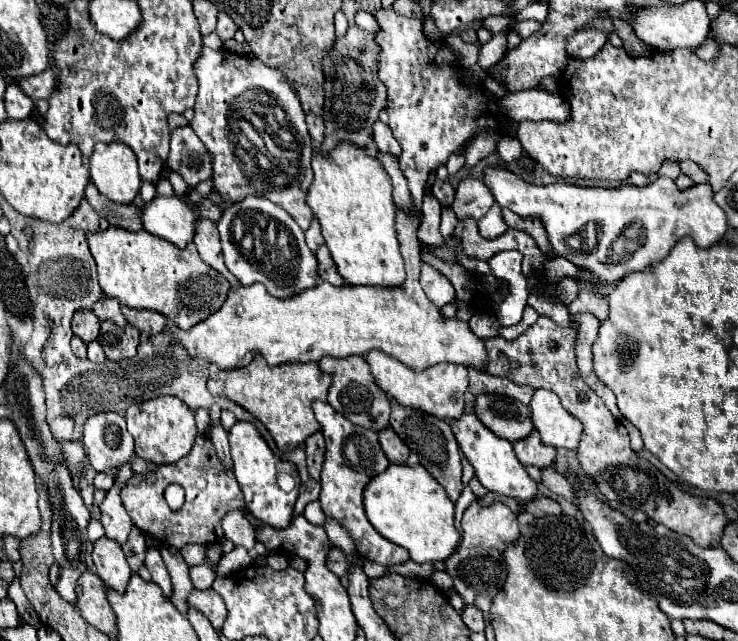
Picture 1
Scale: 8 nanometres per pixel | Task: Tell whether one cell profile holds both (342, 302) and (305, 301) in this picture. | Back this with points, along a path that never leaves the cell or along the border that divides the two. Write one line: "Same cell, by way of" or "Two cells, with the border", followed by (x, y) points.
Same cell, by way of (322, 307)

